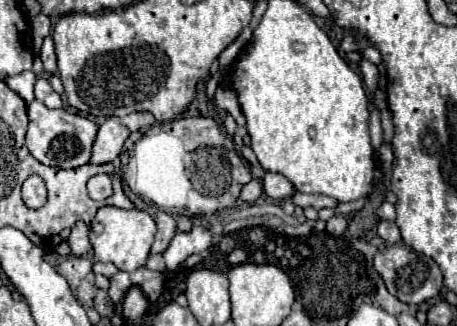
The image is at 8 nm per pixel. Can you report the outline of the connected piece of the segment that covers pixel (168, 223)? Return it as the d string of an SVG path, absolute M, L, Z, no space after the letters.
M147 206L145 208L151 218L157 222L157 234L155 234L155 242L151 246L151 254L163 254L171 242L171 238L177 234L177 224L175 224L175 218L161 212L159 208L151 208Z

